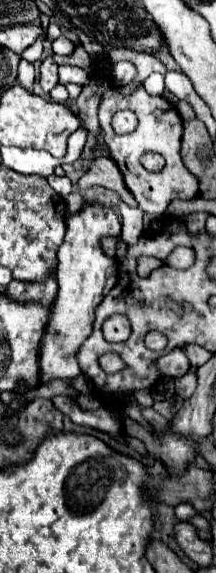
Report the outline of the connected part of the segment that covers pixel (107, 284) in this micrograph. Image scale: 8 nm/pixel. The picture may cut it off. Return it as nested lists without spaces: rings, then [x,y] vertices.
[[[98,203],[86,205],[80,213],[68,217],[66,221],[66,237],[60,245],[56,259],[56,283],[58,283],[58,295],[50,305],[50,319],[46,323],[46,333],[40,341],[40,353],[38,353],[38,385],[48,385],[54,379],[64,381],[72,387],[74,379],[80,377],[80,367],[76,353],[80,345],[90,337],[92,323],[94,323],[94,311],[102,303],[106,291],[110,291],[118,280],[118,265],[112,257],[106,257],[100,247],[100,237],[112,235],[118,237],[122,231],[120,217]]]

